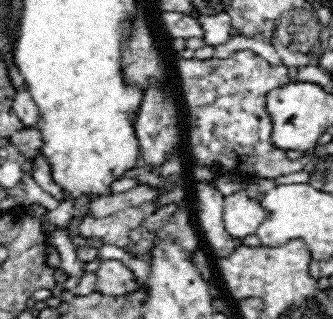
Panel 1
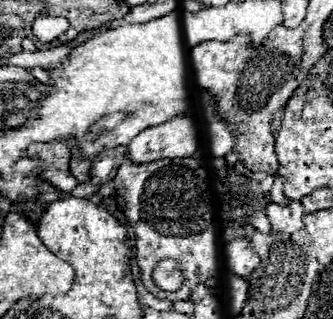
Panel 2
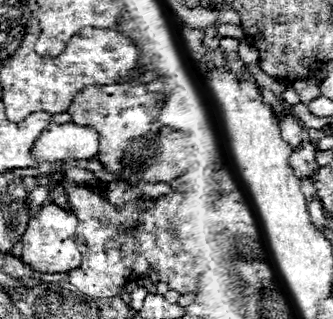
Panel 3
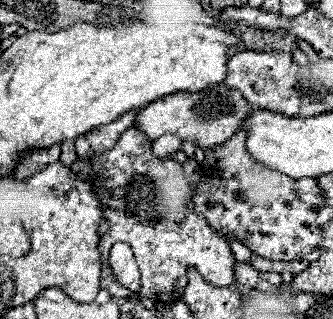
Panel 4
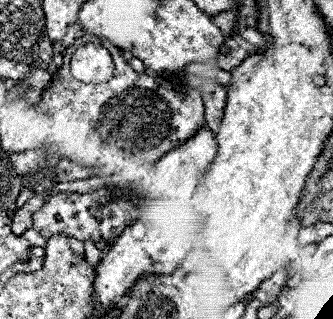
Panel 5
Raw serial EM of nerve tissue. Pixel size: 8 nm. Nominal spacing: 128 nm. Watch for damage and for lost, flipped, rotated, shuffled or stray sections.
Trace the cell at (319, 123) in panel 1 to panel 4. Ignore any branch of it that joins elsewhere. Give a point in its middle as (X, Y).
(211, 304)

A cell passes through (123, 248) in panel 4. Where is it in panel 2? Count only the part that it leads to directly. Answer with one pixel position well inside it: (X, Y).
(168, 276)

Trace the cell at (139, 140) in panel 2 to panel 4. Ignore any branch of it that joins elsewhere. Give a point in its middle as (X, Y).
(207, 120)

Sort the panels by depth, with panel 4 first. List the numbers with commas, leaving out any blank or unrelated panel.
4, 5, 2, 3, 1

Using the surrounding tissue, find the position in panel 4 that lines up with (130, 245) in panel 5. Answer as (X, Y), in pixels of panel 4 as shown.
(258, 154)

